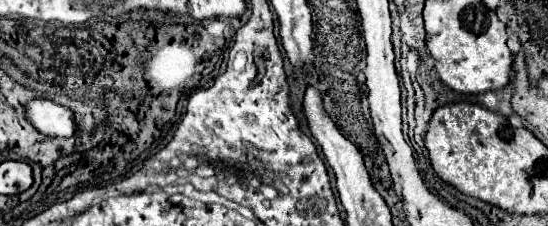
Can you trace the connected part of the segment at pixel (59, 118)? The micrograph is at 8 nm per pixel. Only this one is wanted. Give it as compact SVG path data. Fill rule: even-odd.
M33 98L25 104L27 122L47 138L71 138L77 134L77 122L71 108L63 108L53 100Z

